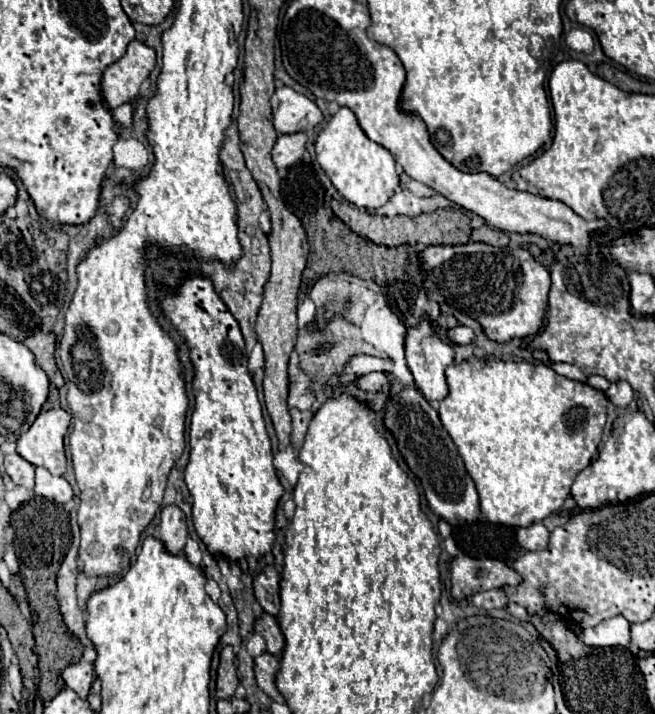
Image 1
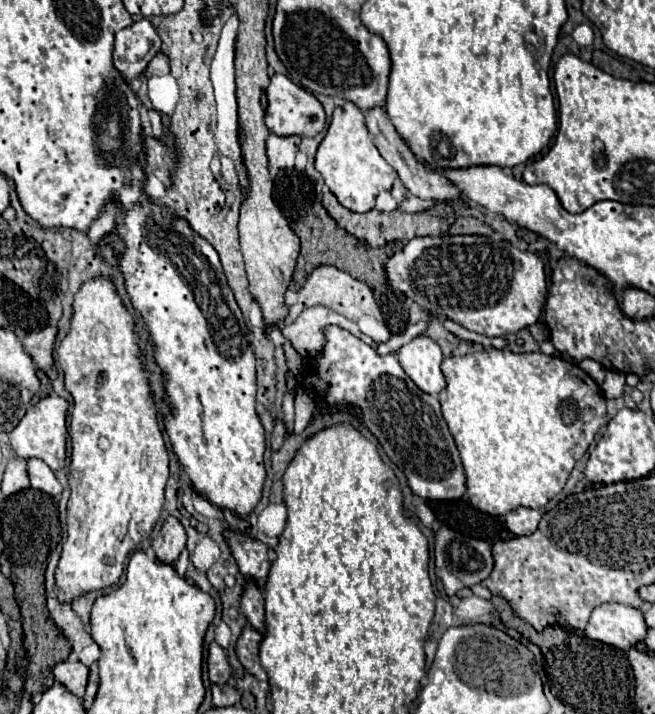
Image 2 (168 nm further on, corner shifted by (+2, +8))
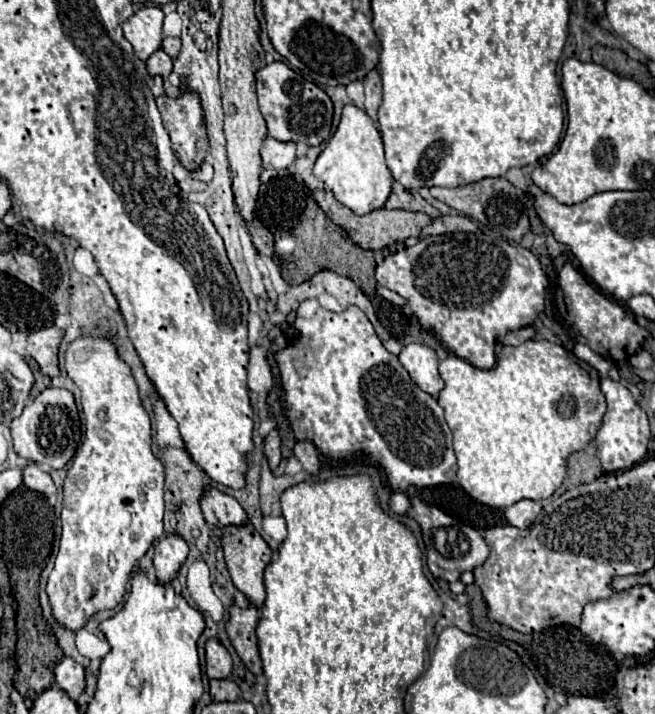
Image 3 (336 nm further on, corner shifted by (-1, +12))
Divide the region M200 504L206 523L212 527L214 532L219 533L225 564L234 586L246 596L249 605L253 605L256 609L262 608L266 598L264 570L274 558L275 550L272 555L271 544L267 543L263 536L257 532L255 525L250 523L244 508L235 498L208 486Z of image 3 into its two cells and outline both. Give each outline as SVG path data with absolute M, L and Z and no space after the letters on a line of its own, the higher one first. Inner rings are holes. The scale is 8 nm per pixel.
M206 487L200 504L206 523L216 533L220 533L227 527L240 527L250 523L244 508L235 498L213 487Z
M252 523L240 527L224 528L219 533L219 538L225 556L225 564L234 586L246 596L247 600L249 600L249 605L253 605L256 609L262 608L266 598L264 570L274 558L275 550L272 555L271 544L265 541Z

